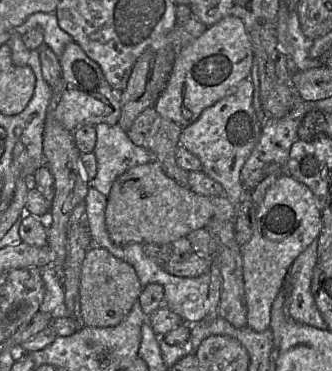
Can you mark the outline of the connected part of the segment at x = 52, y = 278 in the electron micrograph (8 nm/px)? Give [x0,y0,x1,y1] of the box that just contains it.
[39,266,69,319]

